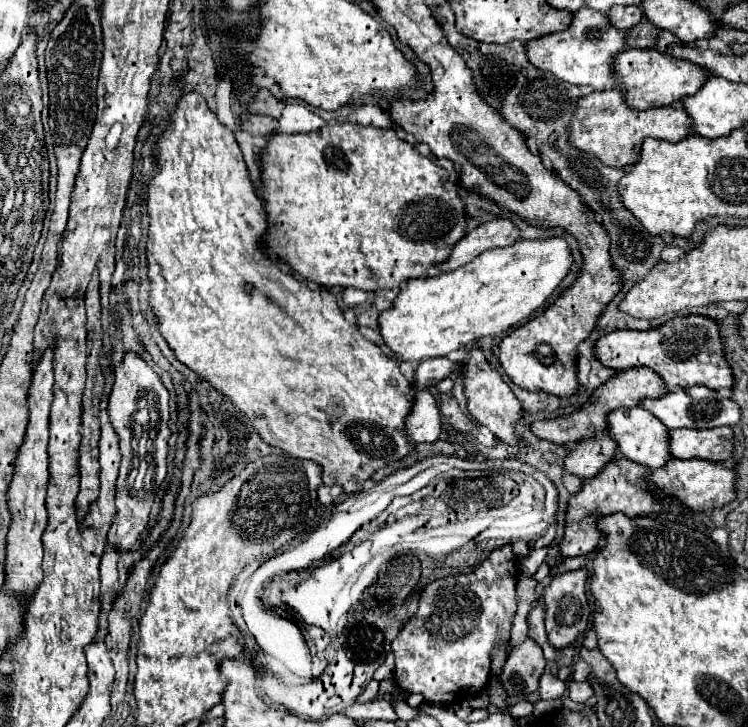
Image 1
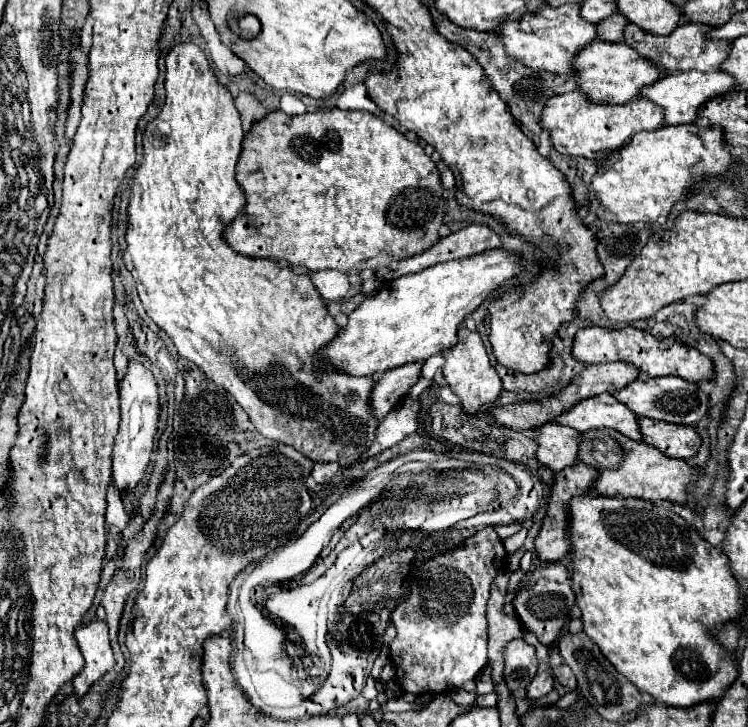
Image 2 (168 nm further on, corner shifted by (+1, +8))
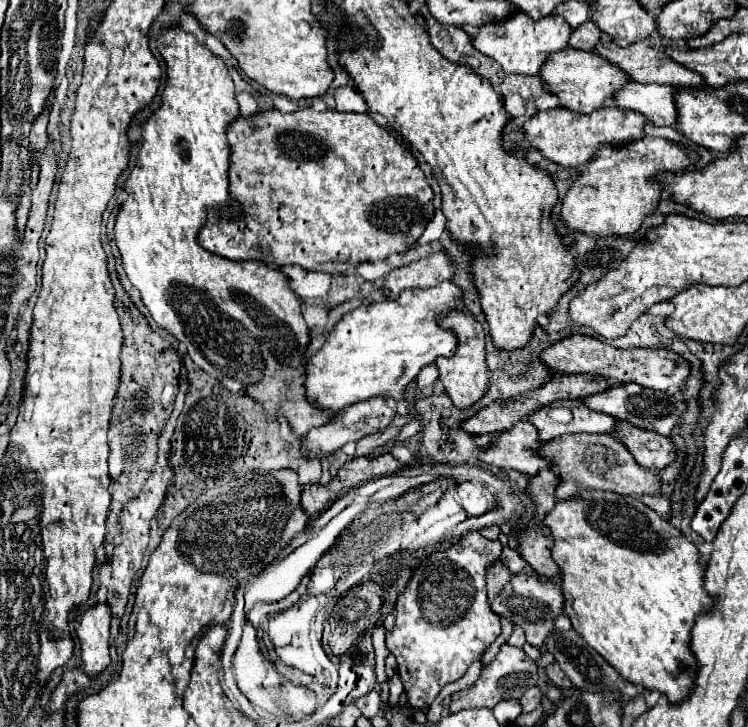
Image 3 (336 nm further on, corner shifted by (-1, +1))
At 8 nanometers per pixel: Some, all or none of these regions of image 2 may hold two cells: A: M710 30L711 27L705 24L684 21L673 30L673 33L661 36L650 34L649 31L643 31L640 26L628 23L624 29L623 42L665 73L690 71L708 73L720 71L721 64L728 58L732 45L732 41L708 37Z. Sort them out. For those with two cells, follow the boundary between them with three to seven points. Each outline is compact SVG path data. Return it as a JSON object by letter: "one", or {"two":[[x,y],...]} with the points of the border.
{"A":"one"}

